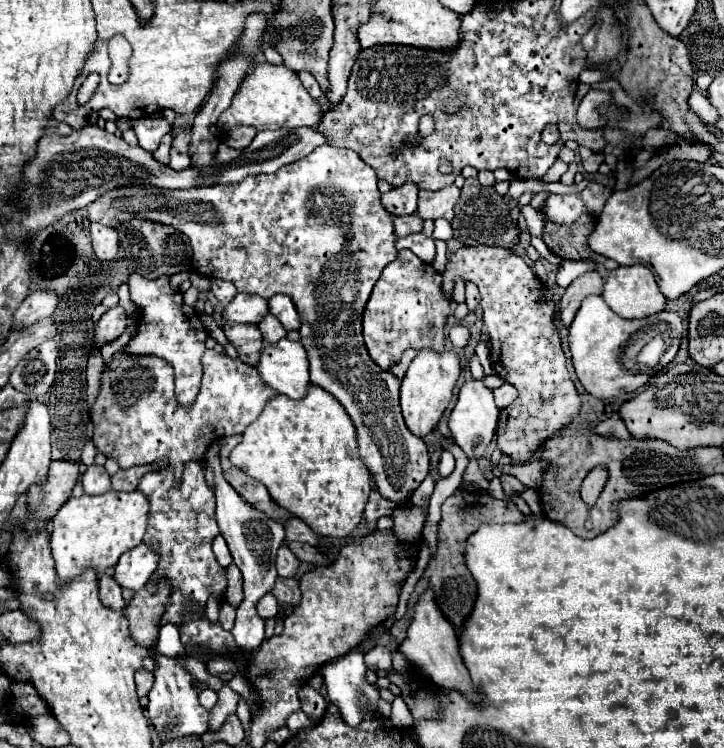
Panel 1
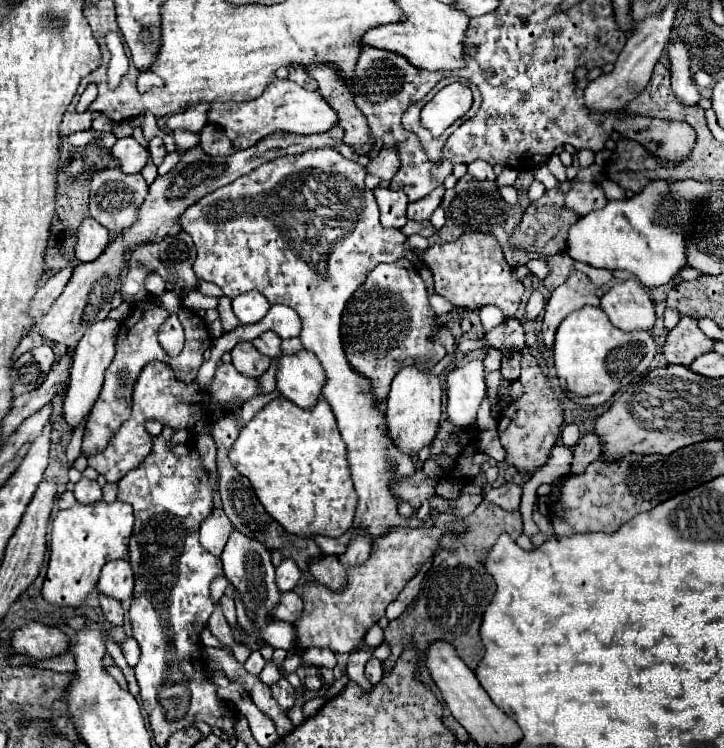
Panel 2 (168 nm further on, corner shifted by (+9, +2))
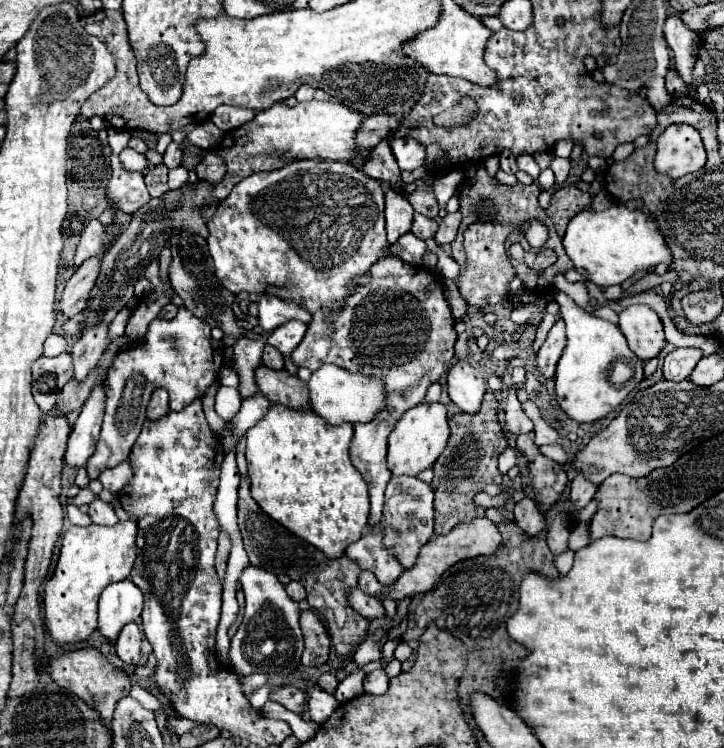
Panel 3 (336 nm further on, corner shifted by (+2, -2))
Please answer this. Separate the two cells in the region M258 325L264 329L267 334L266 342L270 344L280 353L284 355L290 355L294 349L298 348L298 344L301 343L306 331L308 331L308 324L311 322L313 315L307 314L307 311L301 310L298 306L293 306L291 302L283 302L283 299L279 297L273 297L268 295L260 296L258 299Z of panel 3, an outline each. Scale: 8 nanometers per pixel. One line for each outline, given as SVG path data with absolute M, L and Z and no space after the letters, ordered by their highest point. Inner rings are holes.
M268 295L260 296L258 299L258 325L264 329L265 333L272 331L284 323L298 319L309 324L313 315L301 310L298 306L293 306L291 302L283 302L279 297Z
M292 319L273 329L270 335L267 334L266 342L276 347L283 356L290 355L294 349L298 348L298 344L306 336L306 331L308 331L307 323L303 323L298 319Z

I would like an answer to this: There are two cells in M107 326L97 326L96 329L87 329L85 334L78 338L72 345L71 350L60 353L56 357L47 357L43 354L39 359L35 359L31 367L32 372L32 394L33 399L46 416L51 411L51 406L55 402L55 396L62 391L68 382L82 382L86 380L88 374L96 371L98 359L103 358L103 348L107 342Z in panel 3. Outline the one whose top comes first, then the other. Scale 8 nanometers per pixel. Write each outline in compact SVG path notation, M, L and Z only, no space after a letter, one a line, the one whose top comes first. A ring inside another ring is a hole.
M107 326L87 329L71 347L72 381L82 382L88 374L96 371L98 359L103 358L103 348L107 342Z
M71 352L35 359L31 367L33 399L46 416L51 411L55 396L66 383L72 381Z

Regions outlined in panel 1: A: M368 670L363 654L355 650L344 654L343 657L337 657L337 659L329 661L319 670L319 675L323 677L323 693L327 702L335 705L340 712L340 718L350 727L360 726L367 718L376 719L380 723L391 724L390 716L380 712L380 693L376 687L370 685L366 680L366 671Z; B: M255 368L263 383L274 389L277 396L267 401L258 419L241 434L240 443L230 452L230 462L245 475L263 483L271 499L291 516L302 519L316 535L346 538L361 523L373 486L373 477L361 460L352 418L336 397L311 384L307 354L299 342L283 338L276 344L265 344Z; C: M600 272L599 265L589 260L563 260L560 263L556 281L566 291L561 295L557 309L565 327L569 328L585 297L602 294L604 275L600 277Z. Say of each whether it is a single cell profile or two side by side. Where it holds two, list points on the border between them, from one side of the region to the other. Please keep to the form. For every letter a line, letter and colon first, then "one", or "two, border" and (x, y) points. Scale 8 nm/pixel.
A: one
B: two, border (310, 383), (306, 387), (304, 395), (299, 398), (290, 398), (283, 393), (277, 394)
C: two, border (598, 269), (583, 272), (566, 288)

